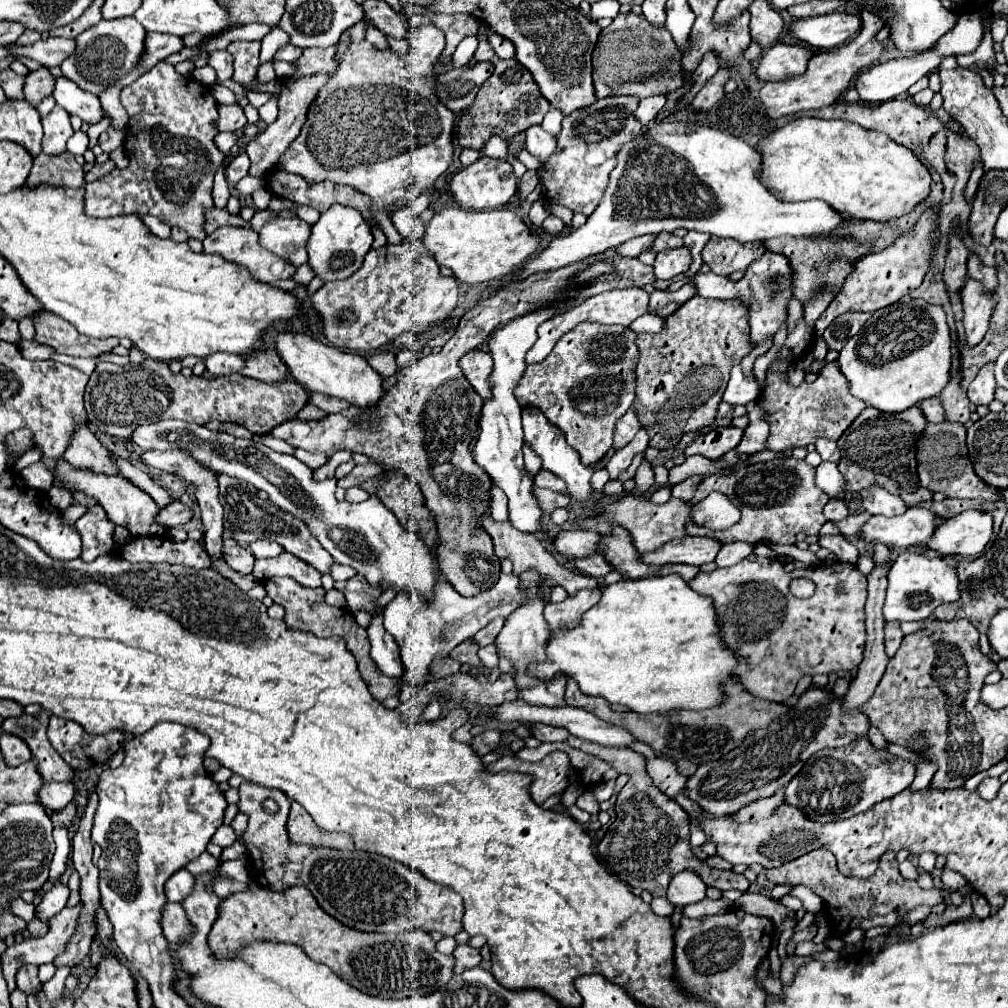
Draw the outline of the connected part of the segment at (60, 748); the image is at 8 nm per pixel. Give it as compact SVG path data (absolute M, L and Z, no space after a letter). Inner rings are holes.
M50 718L48 738L54 750L74 768L88 770L98 764L108 764L120 746L110 746L106 736L88 734L80 724L64 718Z

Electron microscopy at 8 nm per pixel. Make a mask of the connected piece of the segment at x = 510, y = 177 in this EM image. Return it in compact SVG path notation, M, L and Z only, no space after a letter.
M480 156L474 164L458 170L450 178L450 192L456 198L456 202L470 210L494 210L510 202L510 198L516 194L516 174L512 166L506 160Z

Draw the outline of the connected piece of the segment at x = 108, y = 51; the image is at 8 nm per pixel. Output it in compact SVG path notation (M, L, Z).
M134 16L120 20L100 20L96 26L90 26L80 36L76 36L76 50L62 62L60 68L68 80L76 82L82 90L98 96L116 80L128 76L142 60L144 50L146 30L142 30L142 26L134 22Z

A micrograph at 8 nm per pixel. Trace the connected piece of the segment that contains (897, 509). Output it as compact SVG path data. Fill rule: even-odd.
M866 488L860 492L862 498L862 508L870 514L882 514L882 516L896 516L902 514L902 510L906 510L906 504L902 502L902 498L882 490L882 488Z

